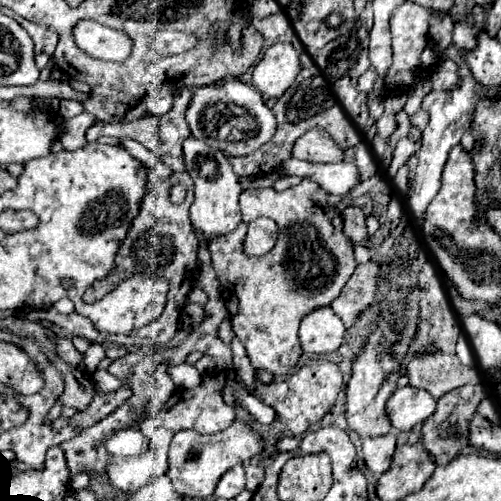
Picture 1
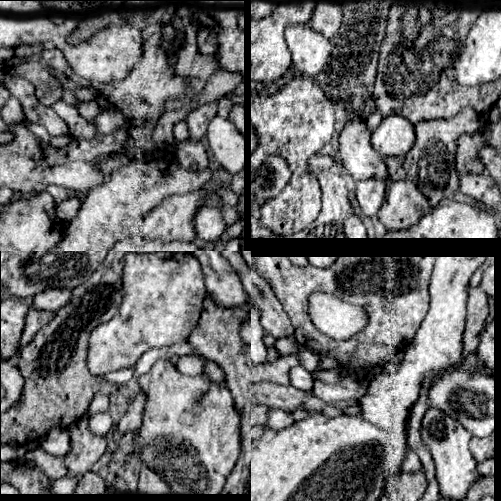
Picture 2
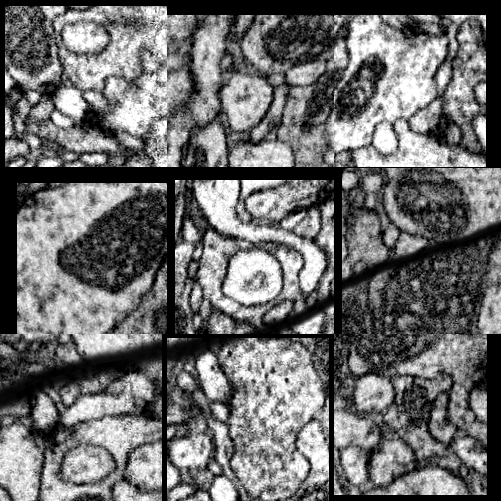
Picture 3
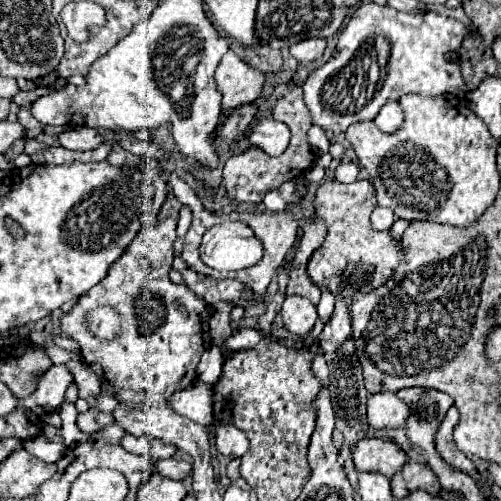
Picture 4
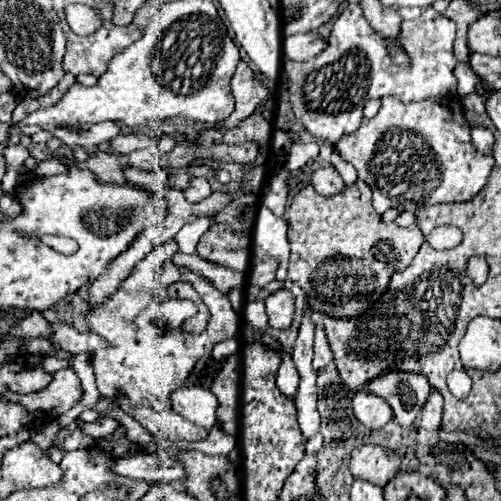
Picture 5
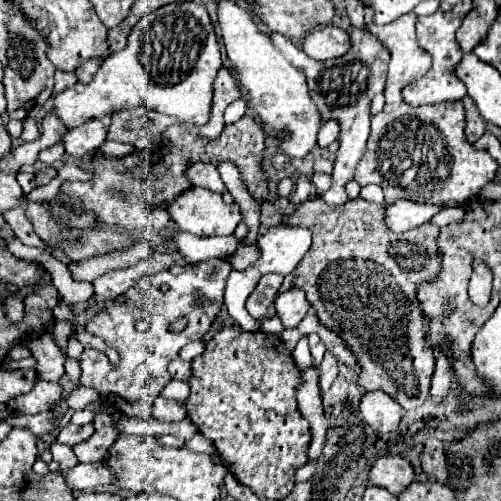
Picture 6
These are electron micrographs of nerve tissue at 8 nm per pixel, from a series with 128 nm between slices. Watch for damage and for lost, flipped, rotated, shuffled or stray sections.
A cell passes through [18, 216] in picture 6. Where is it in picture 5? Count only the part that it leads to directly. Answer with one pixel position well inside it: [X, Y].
[11, 208]

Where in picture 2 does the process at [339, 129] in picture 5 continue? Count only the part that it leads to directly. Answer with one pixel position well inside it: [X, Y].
[164, 292]

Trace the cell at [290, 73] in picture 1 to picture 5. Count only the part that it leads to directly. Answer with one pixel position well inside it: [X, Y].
[249, 95]

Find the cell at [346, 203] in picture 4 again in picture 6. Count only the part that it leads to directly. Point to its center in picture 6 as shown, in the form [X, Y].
[363, 280]

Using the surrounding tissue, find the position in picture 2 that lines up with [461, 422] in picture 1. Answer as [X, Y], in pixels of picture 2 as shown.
[444, 159]

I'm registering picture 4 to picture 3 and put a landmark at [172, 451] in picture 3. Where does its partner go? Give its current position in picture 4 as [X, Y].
[187, 468]

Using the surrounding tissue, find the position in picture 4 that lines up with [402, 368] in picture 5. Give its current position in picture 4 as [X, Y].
[414, 368]

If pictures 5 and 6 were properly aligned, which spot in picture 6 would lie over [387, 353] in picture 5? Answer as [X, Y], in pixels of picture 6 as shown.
[400, 354]

